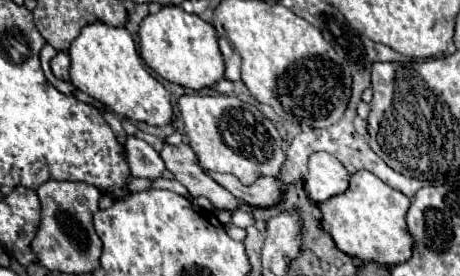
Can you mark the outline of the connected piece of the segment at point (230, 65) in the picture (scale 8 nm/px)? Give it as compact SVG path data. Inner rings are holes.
M219 38L219 48L221 48L221 54L225 58L225 78L231 80L231 82L241 80L241 76L239 76L241 56L231 48L231 44L229 44L227 38Z

